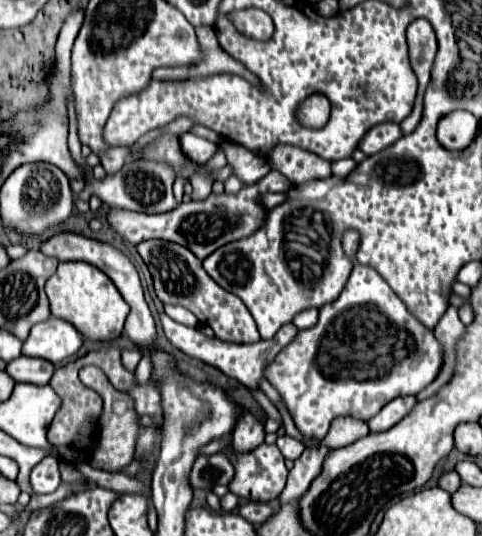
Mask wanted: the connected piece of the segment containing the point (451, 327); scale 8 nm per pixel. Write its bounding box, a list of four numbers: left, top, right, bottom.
[416,307,464,401]

